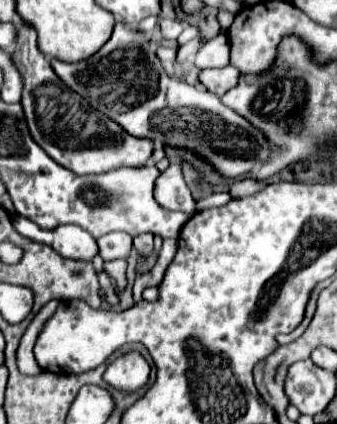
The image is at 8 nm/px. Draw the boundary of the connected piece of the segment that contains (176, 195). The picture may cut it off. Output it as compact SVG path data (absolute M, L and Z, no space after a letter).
M171 163L155 183L155 199L165 209L181 211L189 215L196 213L195 199L191 197L189 187L185 185L181 165Z

